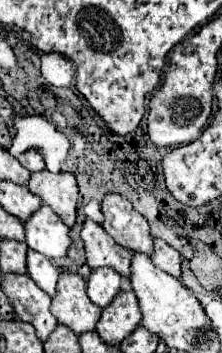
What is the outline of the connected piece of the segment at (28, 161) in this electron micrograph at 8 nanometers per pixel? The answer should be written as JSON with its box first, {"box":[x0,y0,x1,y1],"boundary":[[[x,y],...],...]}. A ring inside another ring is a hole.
{"box":[20,149,46,173],"boundary":[[[30,149],[30,151],[22,153],[22,157],[20,157],[20,163],[22,163],[22,165],[28,169],[28,171],[32,171],[32,173],[36,173],[36,171],[42,171],[42,169],[46,167],[46,163],[44,163],[42,155],[40,155],[38,151],[34,151],[34,149]]]}

